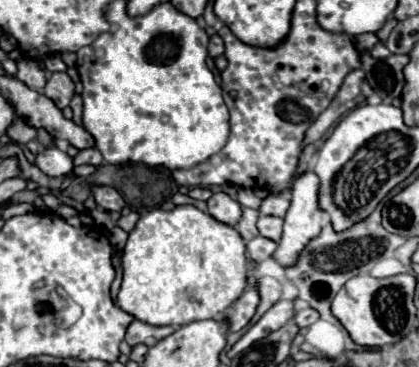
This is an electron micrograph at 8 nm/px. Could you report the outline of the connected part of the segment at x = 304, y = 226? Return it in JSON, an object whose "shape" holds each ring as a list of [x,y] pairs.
{"shape":[[[305,171],[295,179],[295,183],[291,187],[291,205],[287,209],[287,215],[283,217],[283,237],[273,255],[279,261],[279,265],[289,267],[291,263],[295,263],[295,255],[299,255],[299,251],[303,251],[303,247],[315,235],[319,235],[319,231],[323,227],[323,215],[325,213],[319,207],[319,177],[313,171]]]}

